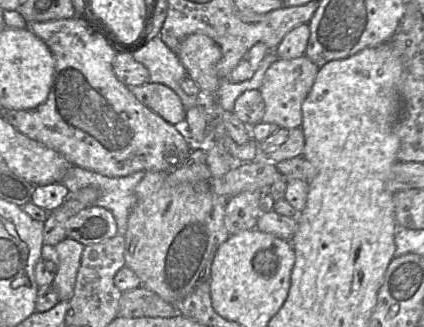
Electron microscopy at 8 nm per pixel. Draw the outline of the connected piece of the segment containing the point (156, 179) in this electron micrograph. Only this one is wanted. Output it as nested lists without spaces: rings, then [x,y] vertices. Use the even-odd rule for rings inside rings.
[[[146,171],[135,188],[137,201],[128,217],[124,258],[125,265],[139,277],[142,286],[163,300],[176,304],[210,280],[215,253],[230,236],[224,224],[228,199],[216,194],[210,186],[171,186],[166,181],[165,173],[168,172]]]

